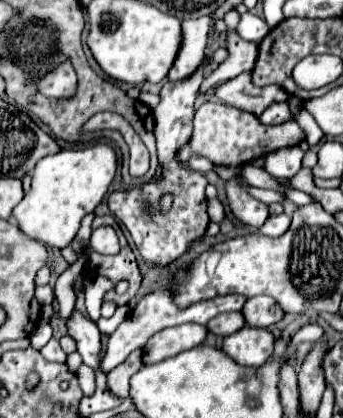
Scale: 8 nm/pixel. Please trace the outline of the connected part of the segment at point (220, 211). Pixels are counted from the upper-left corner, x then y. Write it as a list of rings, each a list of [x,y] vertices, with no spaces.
[[[209,199],[209,217],[215,223],[221,223],[225,219],[225,207],[219,199]]]

